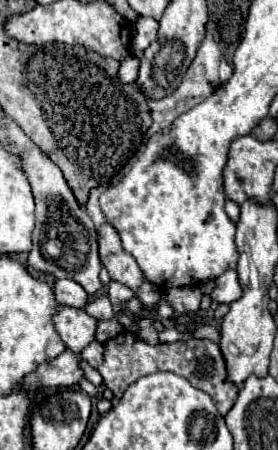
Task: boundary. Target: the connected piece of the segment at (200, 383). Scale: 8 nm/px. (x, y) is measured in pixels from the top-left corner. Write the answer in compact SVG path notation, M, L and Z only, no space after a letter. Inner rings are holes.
M165 328L159 332L159 342L173 342L173 344L147 344L145 340L137 338L133 332L119 332L113 340L109 340L105 344L105 360L103 364L97 368L99 374L103 376L105 386L115 394L121 396L125 392L125 388L129 384L133 384L137 378L159 372L159 370L169 370L175 372L183 378L187 378L195 388L205 390L213 402L217 404L217 410L221 416L225 416L229 412L229 408L233 406L233 402L237 400L237 392L239 388L227 380L227 368L225 368L225 360L219 352L219 344L211 342L211 340L195 340L189 338L187 342L177 342L181 338L181 332L177 332L175 328Z

